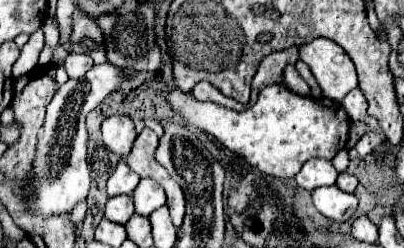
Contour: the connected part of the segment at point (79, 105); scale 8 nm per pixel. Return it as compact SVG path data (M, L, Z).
M109 63L95 65L81 79L69 79L61 85L47 107L47 117L43 123L43 139L39 139L37 157L33 163L33 199L29 207L41 215L61 215L71 211L89 193L89 167L87 167L87 141L89 133L85 127L85 117L93 111L107 95L115 93L119 85L133 75L131 69L121 69Z

